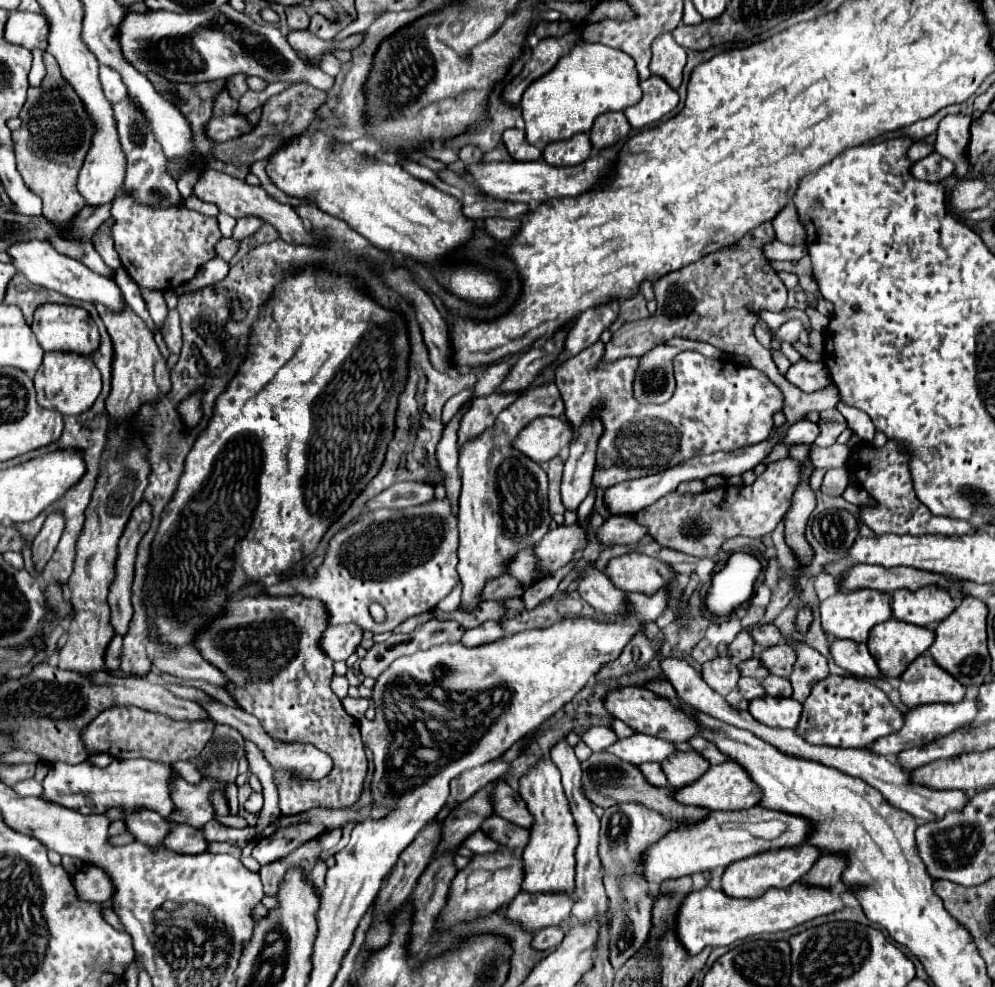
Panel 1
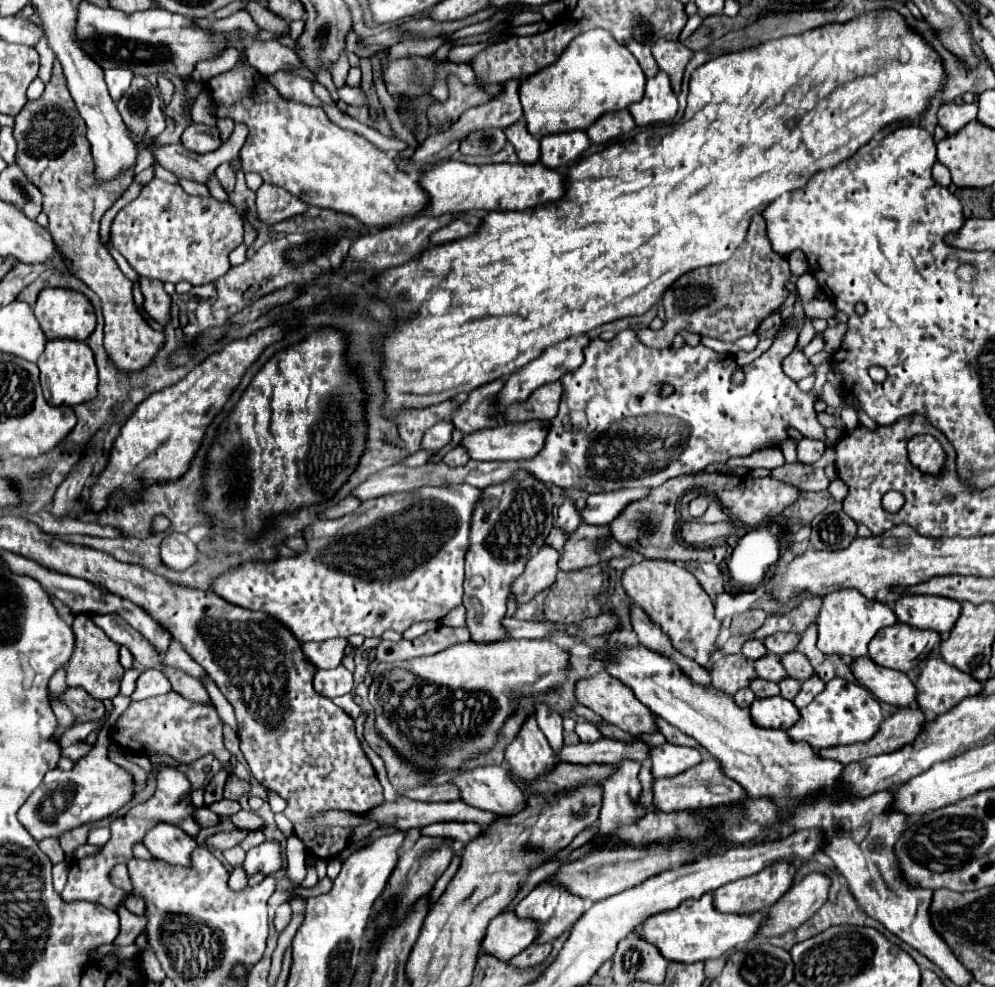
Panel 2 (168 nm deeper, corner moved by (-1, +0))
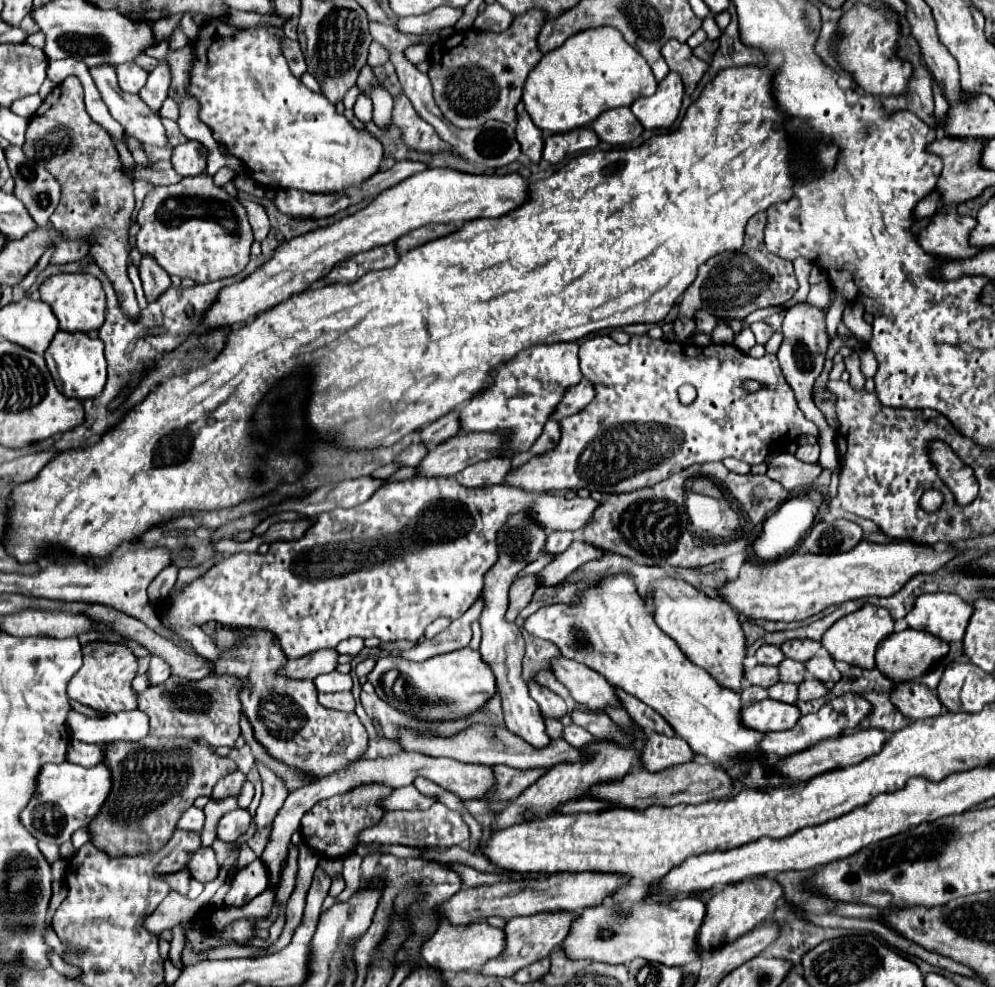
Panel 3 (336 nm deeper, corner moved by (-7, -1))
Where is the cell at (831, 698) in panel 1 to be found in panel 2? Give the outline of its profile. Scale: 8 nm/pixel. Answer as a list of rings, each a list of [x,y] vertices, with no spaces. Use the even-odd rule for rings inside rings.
[[[833,678],[825,684],[825,690],[815,696],[815,700],[801,710],[801,720],[787,730],[791,740],[807,742],[811,748],[821,750],[839,744],[857,744],[867,742],[883,722],[883,712],[879,700],[871,696],[867,688],[843,678]]]

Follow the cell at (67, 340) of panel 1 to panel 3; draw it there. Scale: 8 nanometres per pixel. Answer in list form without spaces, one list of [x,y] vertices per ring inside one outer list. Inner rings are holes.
[[[59,273],[45,279],[41,285],[41,299],[51,305],[59,319],[59,329],[63,331],[93,333],[105,321],[105,291],[101,281],[89,273]]]

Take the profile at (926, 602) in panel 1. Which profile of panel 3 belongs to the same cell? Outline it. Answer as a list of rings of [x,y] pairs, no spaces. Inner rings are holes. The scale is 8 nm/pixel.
[[[933,593],[917,597],[915,607],[905,617],[905,621],[911,629],[927,631],[939,637],[941,641],[951,643],[951,641],[963,641],[971,613],[973,607],[959,595]]]

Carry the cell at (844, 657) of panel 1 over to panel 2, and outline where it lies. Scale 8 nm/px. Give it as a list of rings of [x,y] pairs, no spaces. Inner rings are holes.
[[[861,656],[859,660],[849,662],[849,668],[857,682],[871,690],[877,700],[895,706],[915,704],[915,686],[907,674],[879,668],[879,664],[869,660],[869,656]]]

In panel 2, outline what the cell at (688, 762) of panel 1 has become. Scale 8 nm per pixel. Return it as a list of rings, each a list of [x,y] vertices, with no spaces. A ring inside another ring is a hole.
[[[663,744],[651,748],[651,770],[655,778],[667,778],[677,776],[679,772],[685,772],[687,768],[693,768],[701,762],[701,756],[693,748],[675,746],[675,744]]]

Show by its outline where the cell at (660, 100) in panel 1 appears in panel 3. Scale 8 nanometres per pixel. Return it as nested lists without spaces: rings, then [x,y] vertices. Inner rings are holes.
[[[669,71],[669,75],[659,83],[655,95],[649,99],[637,99],[631,105],[631,111],[645,129],[669,129],[679,115],[683,91],[679,73]]]

